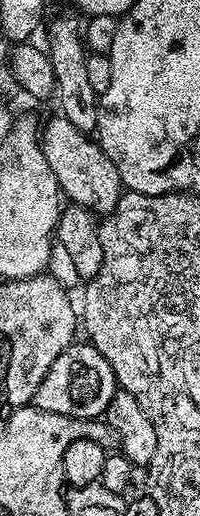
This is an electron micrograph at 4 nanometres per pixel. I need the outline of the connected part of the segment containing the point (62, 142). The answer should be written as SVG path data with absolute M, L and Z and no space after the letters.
M55 116L50 118L40 130L44 160L52 167L52 172L58 181L59 191L66 194L71 203L94 211L95 215L111 214L124 193L122 177L116 172L116 164L108 160L101 146L93 137L82 134L73 127L67 118Z

